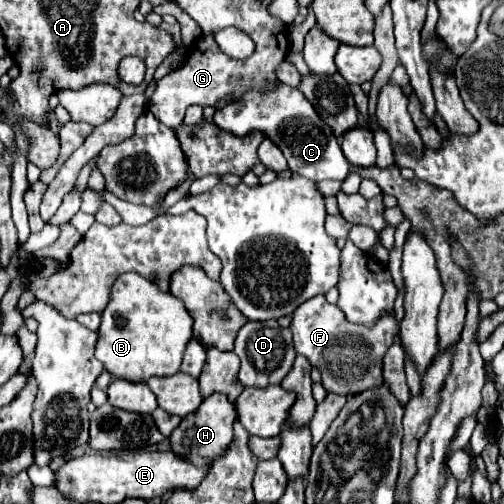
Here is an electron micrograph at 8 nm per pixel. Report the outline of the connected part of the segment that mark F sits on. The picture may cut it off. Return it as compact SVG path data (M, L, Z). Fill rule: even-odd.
M320 295L296 309L290 329L294 333L296 353L304 355L312 367L322 371L322 385L332 393L356 395L382 383L382 359L394 341L398 325L394 315L380 317L372 329L348 323L344 313Z

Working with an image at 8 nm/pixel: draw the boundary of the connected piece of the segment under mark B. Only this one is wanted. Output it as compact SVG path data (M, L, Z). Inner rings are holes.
M130 271L120 275L112 287L112 297L98 329L96 359L102 361L106 371L116 379L146 383L150 377L178 373L190 339L192 317L186 307L170 293L162 293L142 275Z

